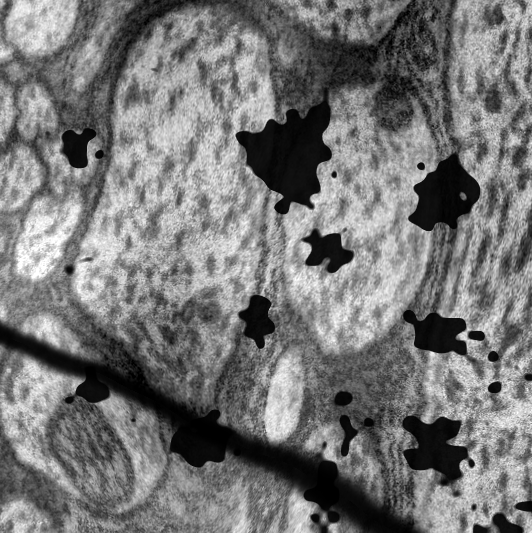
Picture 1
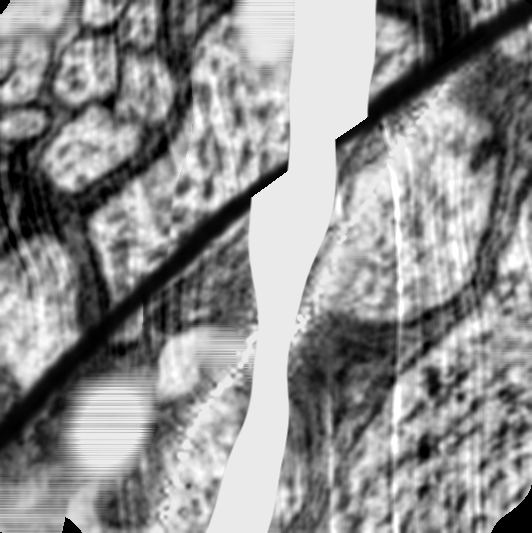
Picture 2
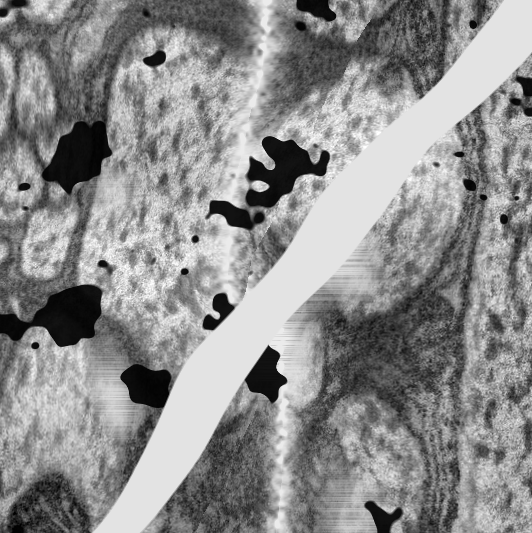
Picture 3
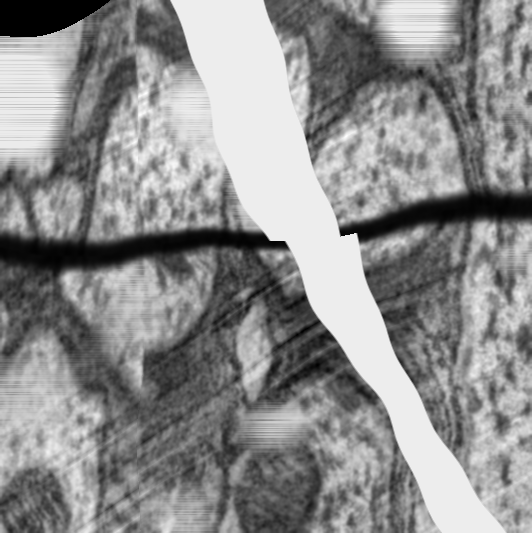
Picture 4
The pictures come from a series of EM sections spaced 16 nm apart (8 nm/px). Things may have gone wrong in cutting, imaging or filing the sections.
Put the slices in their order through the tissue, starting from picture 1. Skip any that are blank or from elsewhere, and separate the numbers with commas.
1, 3, 2, 4

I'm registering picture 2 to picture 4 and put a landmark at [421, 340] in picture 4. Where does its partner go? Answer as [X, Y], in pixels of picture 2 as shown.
[335, 412]

